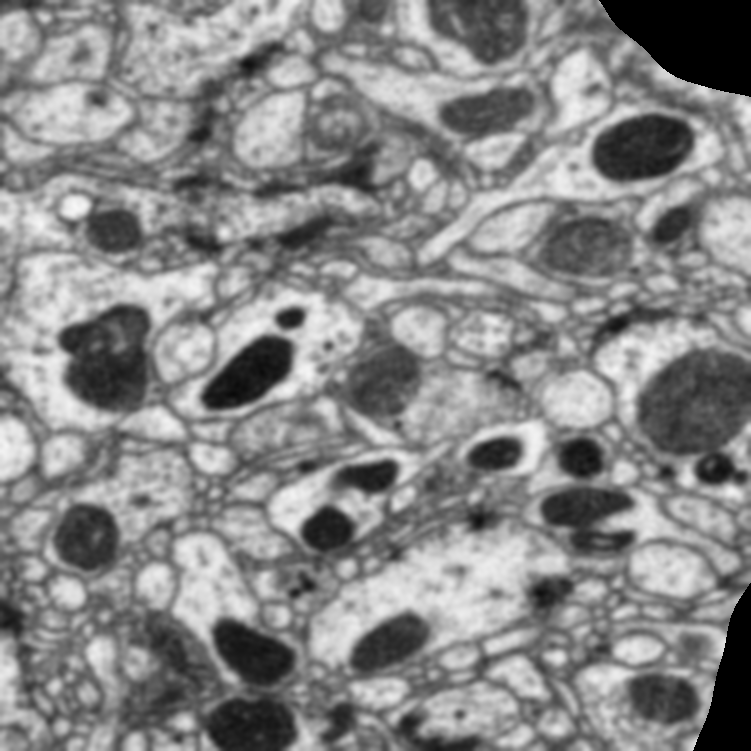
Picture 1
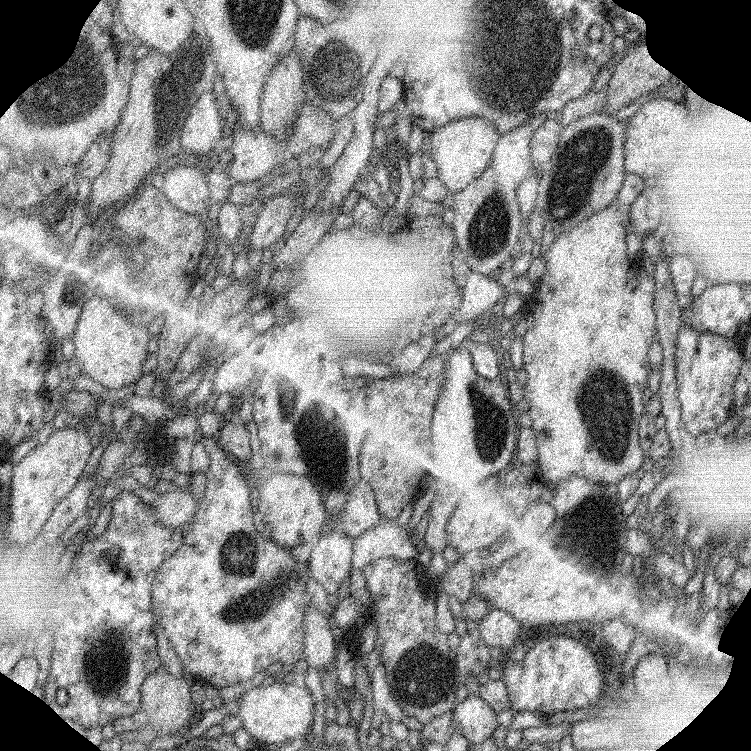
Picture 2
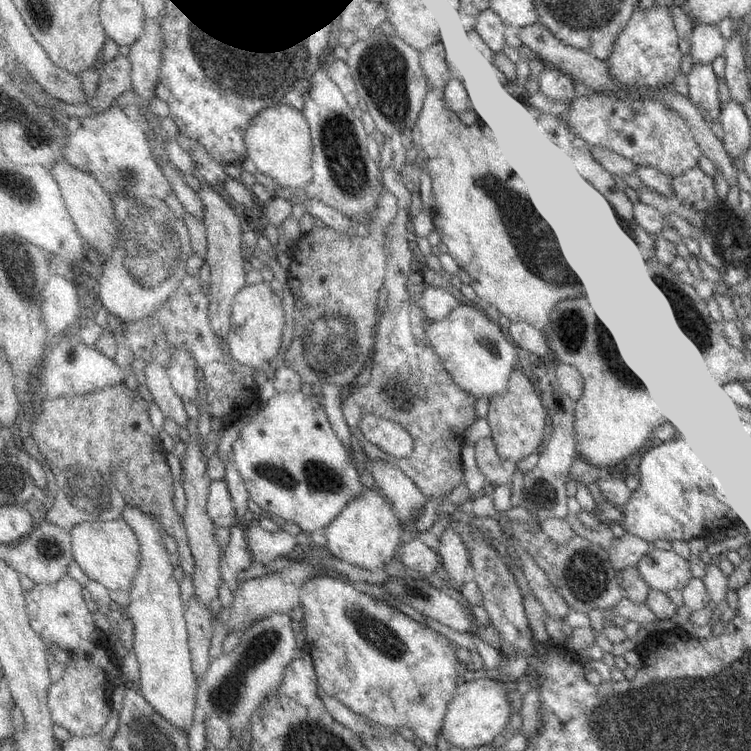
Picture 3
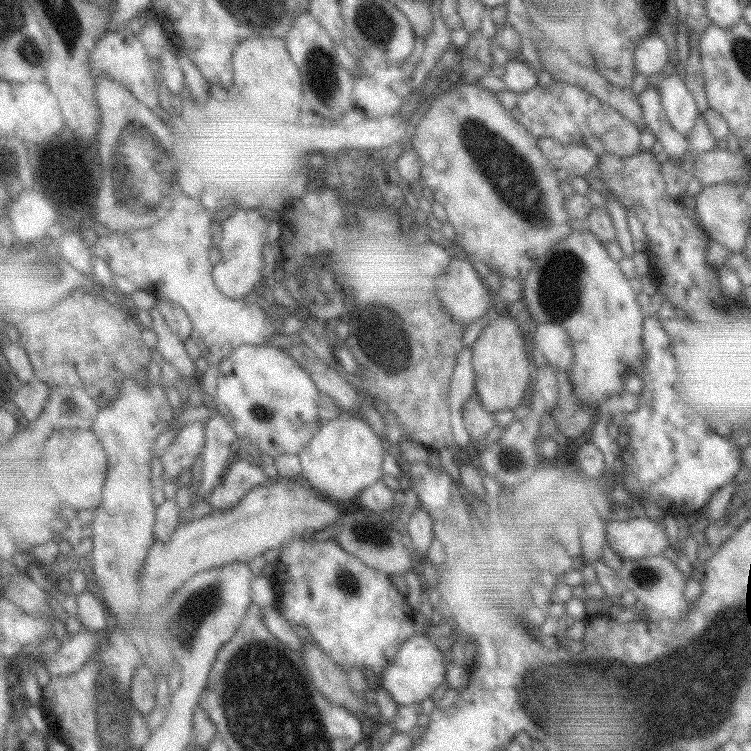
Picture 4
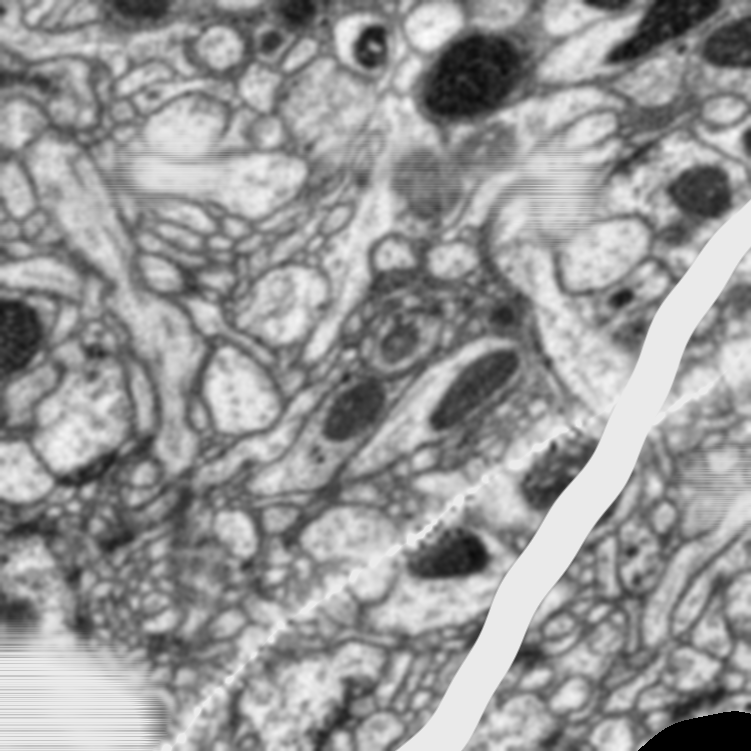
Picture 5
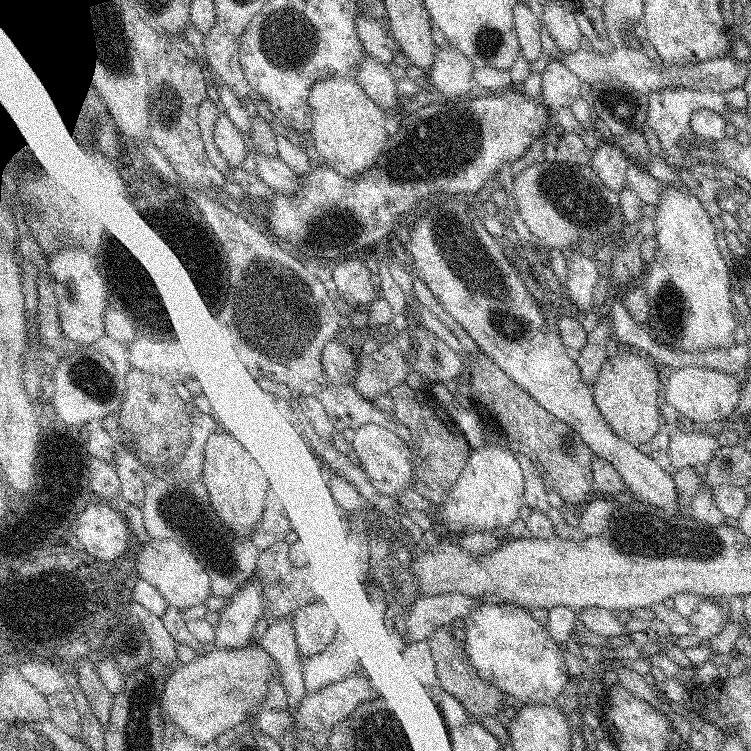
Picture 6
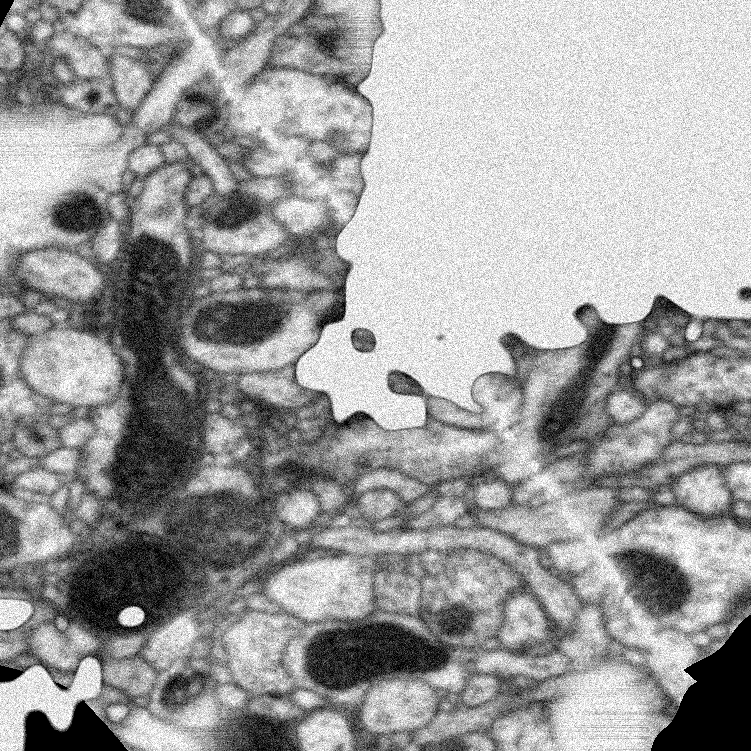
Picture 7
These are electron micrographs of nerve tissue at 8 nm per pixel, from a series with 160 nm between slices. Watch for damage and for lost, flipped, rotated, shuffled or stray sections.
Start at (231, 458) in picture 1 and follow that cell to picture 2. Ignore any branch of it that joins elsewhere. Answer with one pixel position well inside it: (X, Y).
(388, 538)

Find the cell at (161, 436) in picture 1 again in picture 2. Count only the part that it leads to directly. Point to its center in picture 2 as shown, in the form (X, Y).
(329, 562)

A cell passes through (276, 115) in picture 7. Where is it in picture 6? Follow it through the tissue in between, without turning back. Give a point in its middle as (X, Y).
(689, 289)

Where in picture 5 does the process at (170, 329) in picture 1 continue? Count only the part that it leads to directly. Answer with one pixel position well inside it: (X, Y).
(243, 401)

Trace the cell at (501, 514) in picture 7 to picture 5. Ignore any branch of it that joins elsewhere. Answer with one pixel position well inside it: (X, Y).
(19, 397)

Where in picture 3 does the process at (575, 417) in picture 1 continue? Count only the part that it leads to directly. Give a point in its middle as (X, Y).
(279, 143)

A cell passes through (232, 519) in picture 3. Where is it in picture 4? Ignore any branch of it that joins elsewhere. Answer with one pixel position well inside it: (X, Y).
(191, 441)

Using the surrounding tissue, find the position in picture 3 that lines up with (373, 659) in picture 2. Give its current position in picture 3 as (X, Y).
(536, 600)

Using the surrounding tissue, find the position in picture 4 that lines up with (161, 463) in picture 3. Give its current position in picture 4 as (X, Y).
(151, 384)

